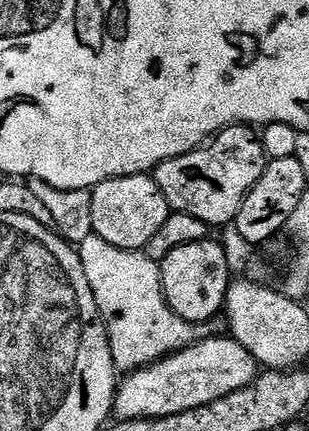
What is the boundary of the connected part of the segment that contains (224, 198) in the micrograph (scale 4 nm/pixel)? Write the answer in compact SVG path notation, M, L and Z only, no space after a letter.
M232 124L230 128L222 128L200 148L163 161L151 175L159 190L163 190L172 211L191 214L210 226L232 225L239 206L243 206L243 198L247 198L251 186L259 182L266 163L260 135L252 127Z

